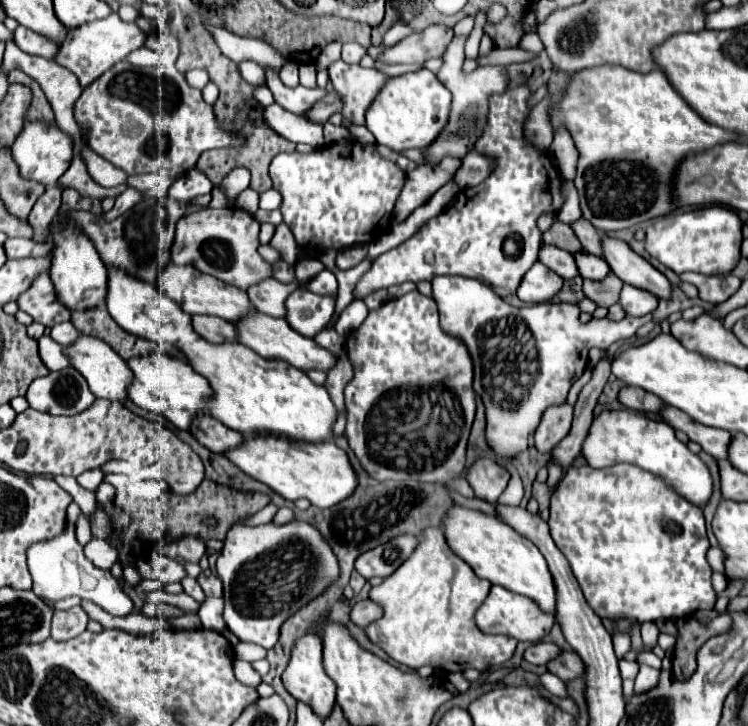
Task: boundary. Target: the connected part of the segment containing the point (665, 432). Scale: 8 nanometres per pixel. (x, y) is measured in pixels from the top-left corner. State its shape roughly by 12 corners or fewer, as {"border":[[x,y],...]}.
{"border":[[643,413],[593,417],[581,453],[593,469],[637,465],[695,505],[705,463]]}

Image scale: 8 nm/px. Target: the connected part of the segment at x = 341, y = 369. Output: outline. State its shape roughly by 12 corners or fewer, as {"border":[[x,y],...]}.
{"border":[[347,355],[327,373],[325,389],[339,413],[343,387],[353,377]]}

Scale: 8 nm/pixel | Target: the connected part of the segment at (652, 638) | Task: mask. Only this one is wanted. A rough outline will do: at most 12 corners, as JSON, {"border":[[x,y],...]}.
{"border":[[653,623],[641,625],[643,643],[653,649],[659,629]]}

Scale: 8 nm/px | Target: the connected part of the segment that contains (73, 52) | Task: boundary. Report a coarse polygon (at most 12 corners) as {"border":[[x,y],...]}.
{"border":[[117,13],[69,29],[55,61],[91,85],[147,35]]}

